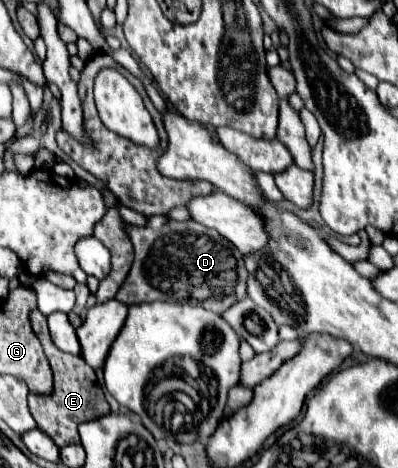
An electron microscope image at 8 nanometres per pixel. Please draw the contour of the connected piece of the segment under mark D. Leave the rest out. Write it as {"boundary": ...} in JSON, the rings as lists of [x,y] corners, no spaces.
{"boundary":[[[151,216],[145,228],[127,226],[127,232],[135,248],[135,260],[127,280],[115,294],[115,300],[127,306],[139,304],[139,302],[155,302],[155,300],[185,302],[193,306],[203,306],[215,314],[223,314],[231,304],[247,296],[247,270],[243,268],[241,252],[235,250],[229,240],[223,240],[219,232],[211,228],[203,228],[193,220],[175,222],[175,220],[169,220],[167,216]]]}

